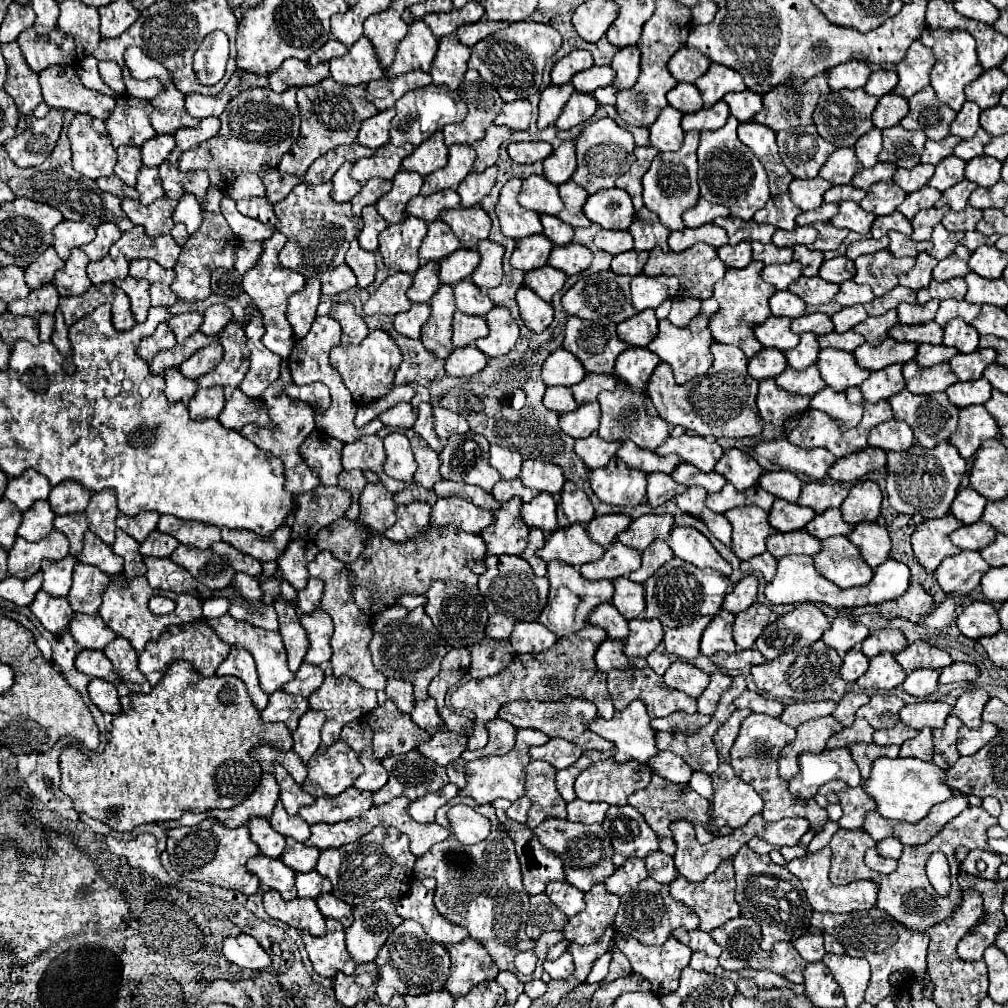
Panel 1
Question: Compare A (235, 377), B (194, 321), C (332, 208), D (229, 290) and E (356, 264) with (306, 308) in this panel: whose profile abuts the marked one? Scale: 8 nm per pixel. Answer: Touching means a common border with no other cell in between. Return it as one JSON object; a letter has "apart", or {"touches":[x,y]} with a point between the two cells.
{"A":"apart","B":"apart","C":{"touches":[320,284]},"D":"apart","E":"apart"}

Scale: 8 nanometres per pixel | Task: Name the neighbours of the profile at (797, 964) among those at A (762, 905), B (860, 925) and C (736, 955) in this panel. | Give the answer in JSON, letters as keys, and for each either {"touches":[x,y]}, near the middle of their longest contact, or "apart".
{"A":{"touches":[774,944]},"B":"apart","C":{"touches":[751,957]}}

